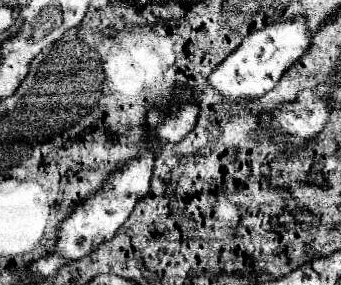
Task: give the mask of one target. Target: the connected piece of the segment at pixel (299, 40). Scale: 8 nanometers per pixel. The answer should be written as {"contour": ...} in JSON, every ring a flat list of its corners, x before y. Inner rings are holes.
{"contour":[[304,16,286,18,282,22,268,24,262,30,250,32,242,40,242,44,210,74,208,78,210,86,218,94,222,94,228,102,240,98,260,98,280,82,282,74,294,62,298,62,308,52,310,46,312,46,312,38]]}

